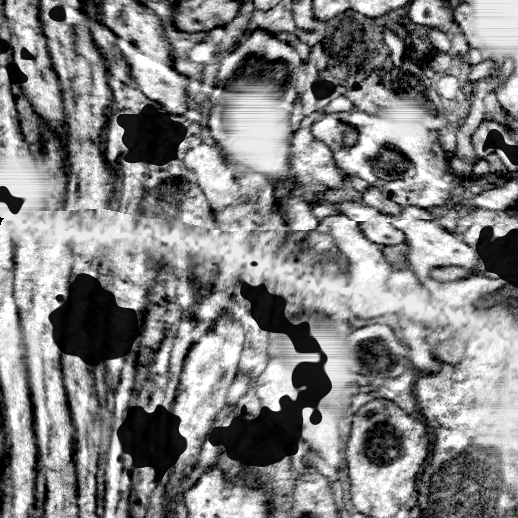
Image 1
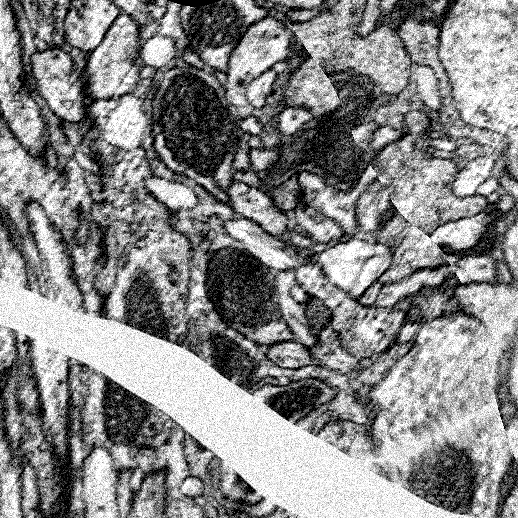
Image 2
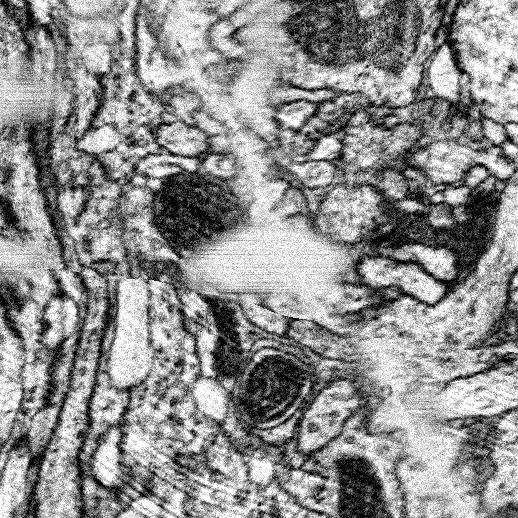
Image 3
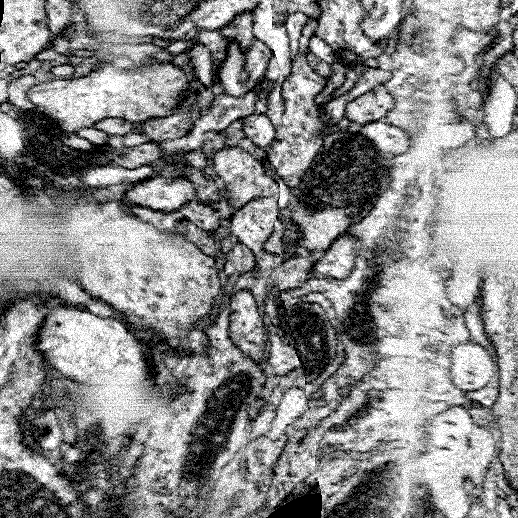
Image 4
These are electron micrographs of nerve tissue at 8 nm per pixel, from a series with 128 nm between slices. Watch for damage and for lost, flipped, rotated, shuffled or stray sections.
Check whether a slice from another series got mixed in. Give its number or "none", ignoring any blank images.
none

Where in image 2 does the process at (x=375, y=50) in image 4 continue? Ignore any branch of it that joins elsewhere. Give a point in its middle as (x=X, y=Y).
(x=266, y=43)

